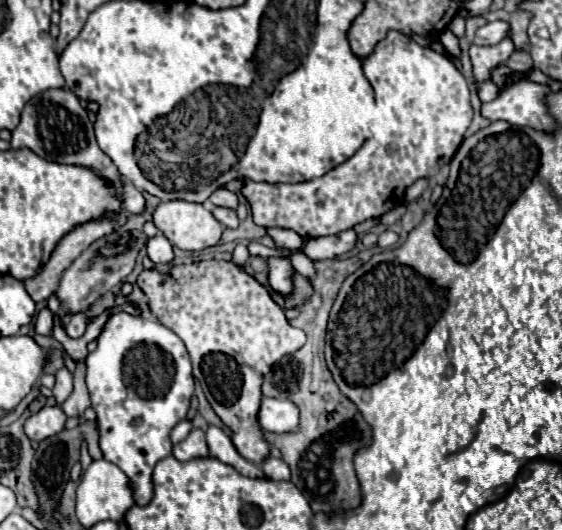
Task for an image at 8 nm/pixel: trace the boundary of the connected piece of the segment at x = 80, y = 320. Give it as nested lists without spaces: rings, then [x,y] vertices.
[[[75,312],[75,314],[71,316],[71,322],[69,322],[69,326],[65,328],[65,332],[67,332],[67,336],[71,336],[71,338],[81,338],[83,332],[85,332],[85,328],[87,328],[87,312]]]

